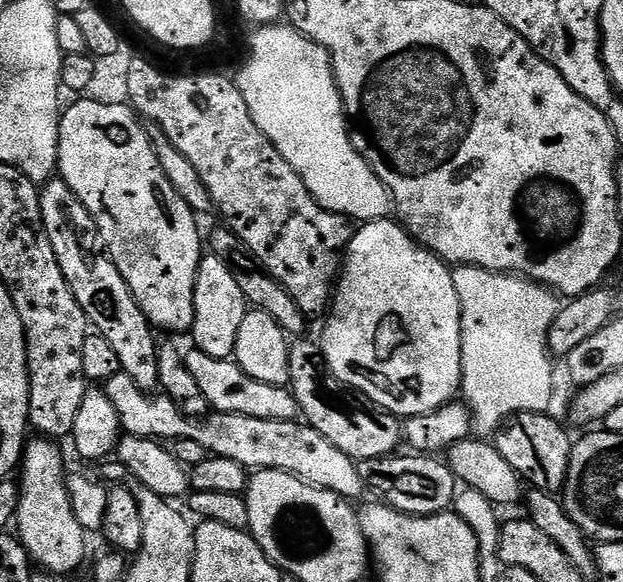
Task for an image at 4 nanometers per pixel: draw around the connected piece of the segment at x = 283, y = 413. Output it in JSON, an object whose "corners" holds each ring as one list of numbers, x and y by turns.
{"corners":[[196,348,190,351,185,354,187,368,191,368,191,376,195,376,199,389,203,391,203,396,207,396,210,407,216,413,251,416,255,420,298,421,297,401,288,386,263,384,263,380,255,380,247,376,247,372,243,372,243,368,237,365,236,361,207,356]]}

